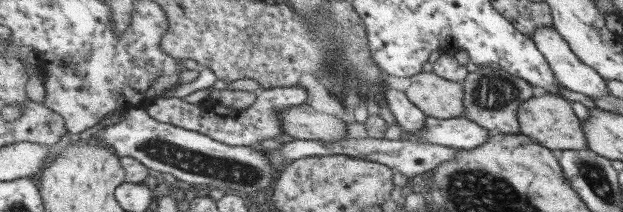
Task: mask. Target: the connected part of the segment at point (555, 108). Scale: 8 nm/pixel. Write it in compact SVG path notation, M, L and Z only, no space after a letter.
M547 93L533 96L520 104L518 118L520 119L521 133L530 136L541 146L549 147L551 150L583 150L588 148L582 122L575 116L571 101L562 98L561 95Z

